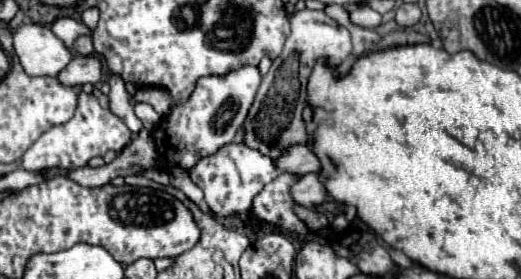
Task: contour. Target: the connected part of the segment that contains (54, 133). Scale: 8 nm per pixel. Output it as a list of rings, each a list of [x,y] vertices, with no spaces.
[[[81,94],[79,96],[79,106],[75,116],[61,124],[49,128],[23,156],[23,168],[25,170],[51,170],[51,168],[61,168],[61,170],[75,170],[85,166],[91,158],[103,156],[107,150],[123,150],[131,142],[131,132],[123,124],[119,116],[115,116],[111,110],[105,110],[99,106],[97,98],[93,94]]]

